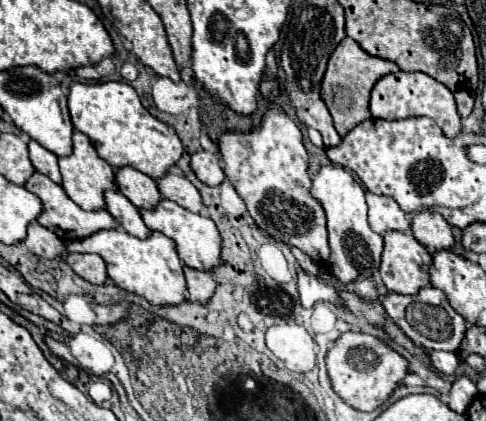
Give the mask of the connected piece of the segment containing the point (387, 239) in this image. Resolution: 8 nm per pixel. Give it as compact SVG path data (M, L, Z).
M388 231L384 235L380 275L390 291L416 295L422 287L430 285L430 265L432 255L414 239L414 235L402 231Z

